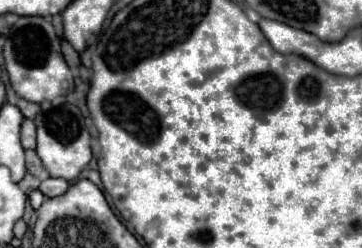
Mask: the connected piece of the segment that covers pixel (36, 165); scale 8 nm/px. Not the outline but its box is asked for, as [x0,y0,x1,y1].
[25,151,45,177]

